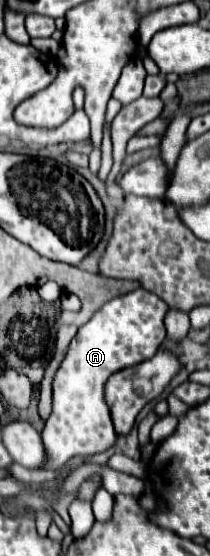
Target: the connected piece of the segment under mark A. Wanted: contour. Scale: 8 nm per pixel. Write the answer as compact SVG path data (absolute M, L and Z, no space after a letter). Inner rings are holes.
M132 291L132 293L114 297L108 303L104 303L92 315L92 319L78 329L78 333L70 341L68 353L66 353L64 361L60 363L60 367L54 375L54 381L52 381L52 397L54 397L52 415L40 433L42 443L46 443L46 457L50 457L50 465L46 465L44 471L58 469L74 455L92 455L92 453L106 451L108 447L114 445L116 431L114 431L114 425L110 419L110 409L104 401L104 383L108 381L108 377L112 373L132 367L132 365L138 365L138 363L154 357L158 347L166 339L166 329L164 329L166 313L168 313L168 305L160 297L156 297L148 291Z

